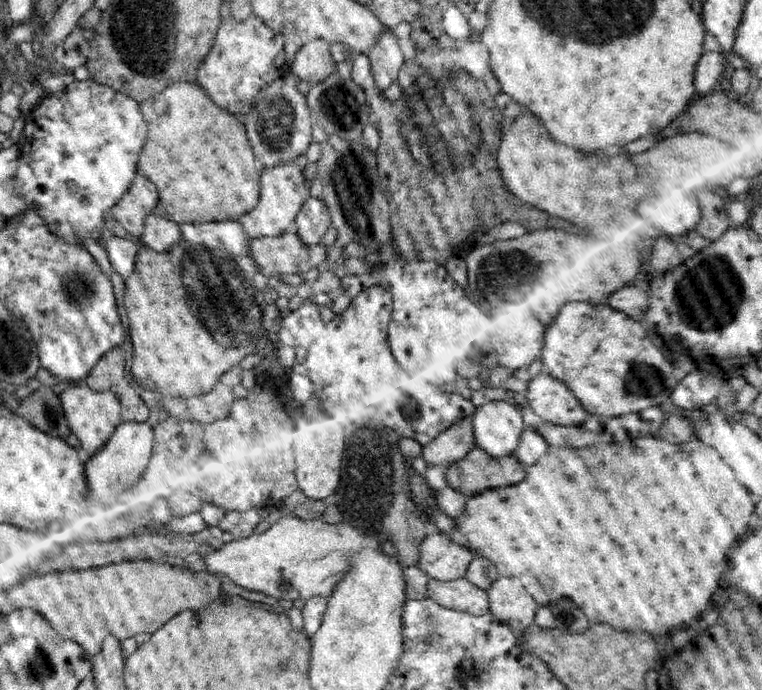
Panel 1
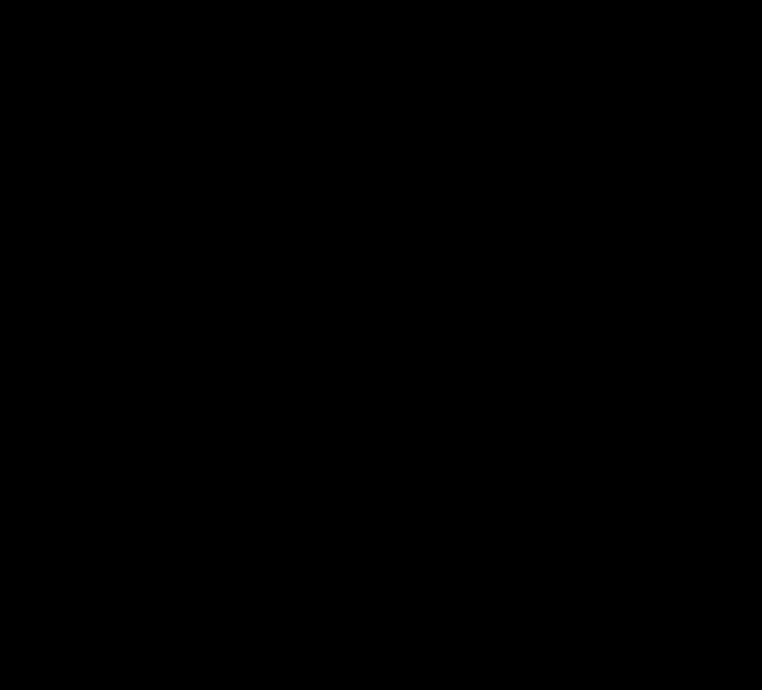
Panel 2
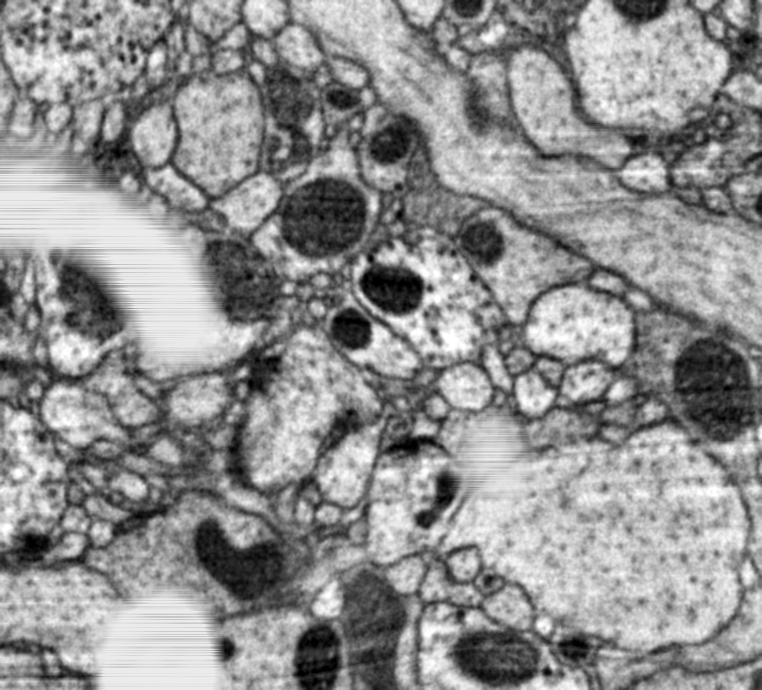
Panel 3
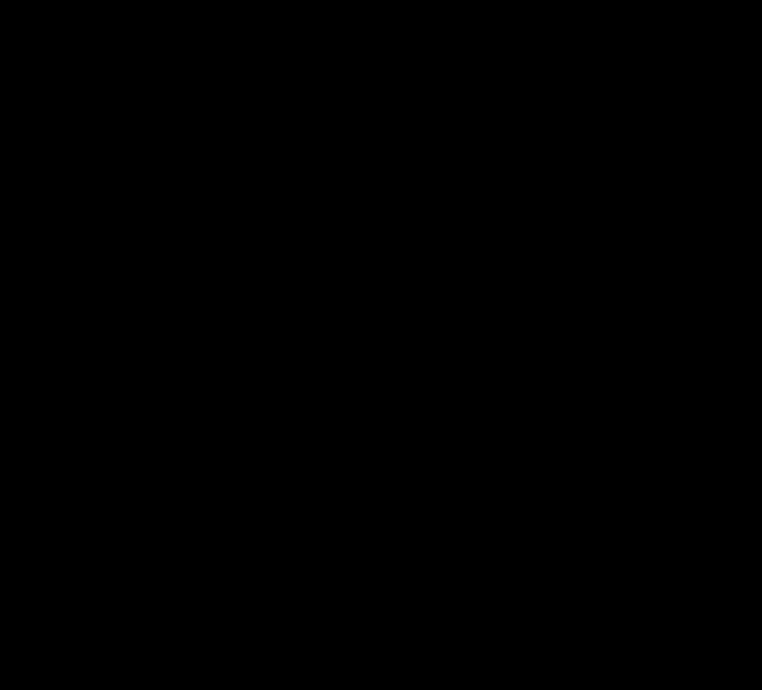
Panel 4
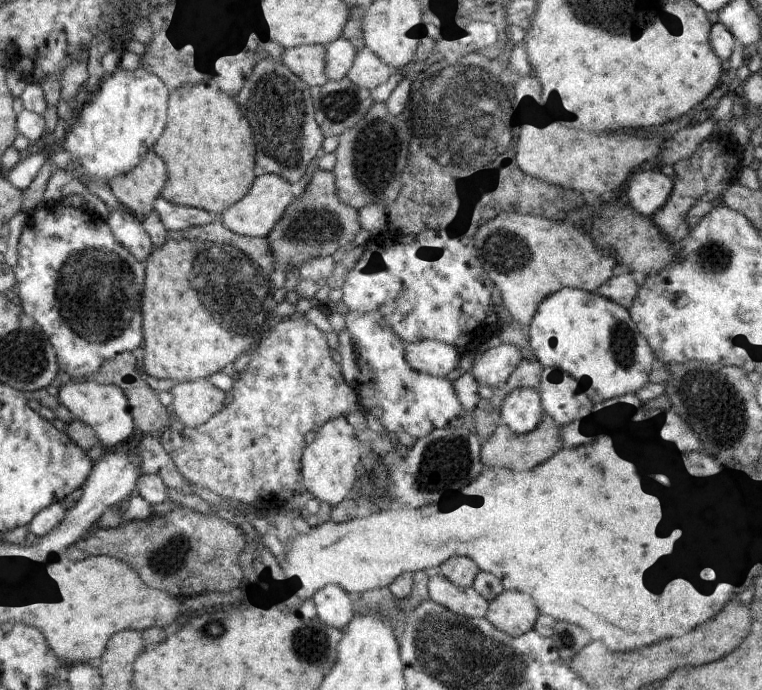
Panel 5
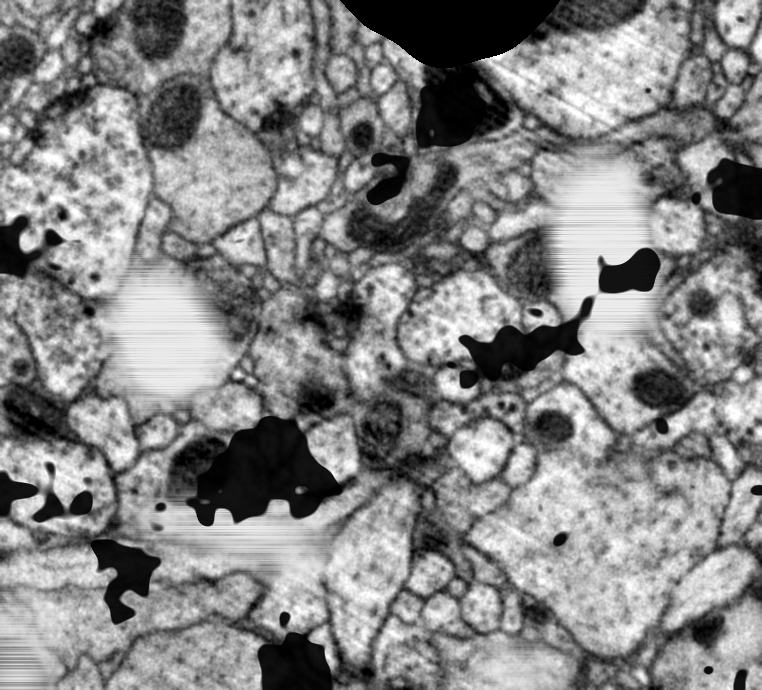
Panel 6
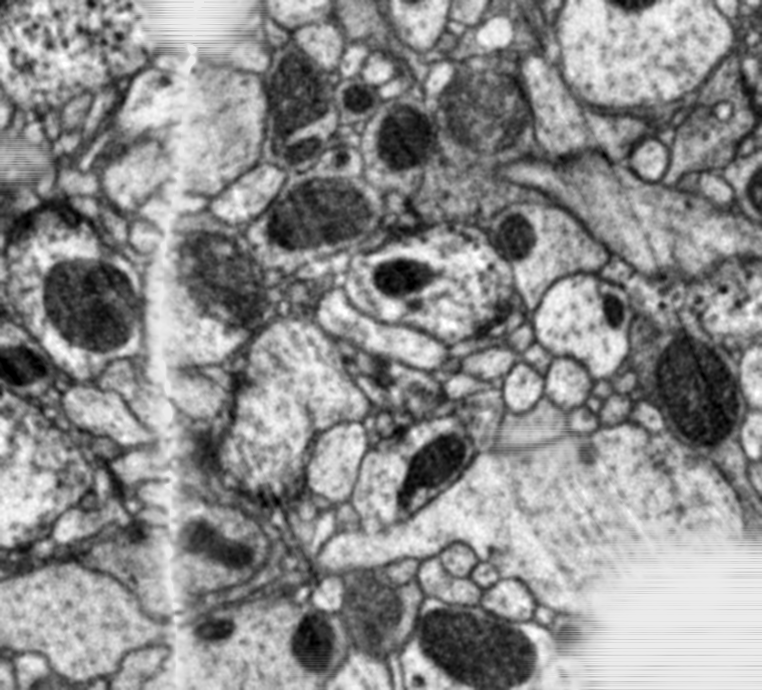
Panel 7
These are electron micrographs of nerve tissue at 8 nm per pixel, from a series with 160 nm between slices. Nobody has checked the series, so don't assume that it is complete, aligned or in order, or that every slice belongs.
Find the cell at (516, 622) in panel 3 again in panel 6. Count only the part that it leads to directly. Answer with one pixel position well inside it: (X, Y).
(481, 606)

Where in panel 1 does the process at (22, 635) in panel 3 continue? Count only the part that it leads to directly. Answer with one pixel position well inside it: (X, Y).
(127, 599)

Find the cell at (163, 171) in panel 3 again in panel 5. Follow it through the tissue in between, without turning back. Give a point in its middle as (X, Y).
(175, 217)

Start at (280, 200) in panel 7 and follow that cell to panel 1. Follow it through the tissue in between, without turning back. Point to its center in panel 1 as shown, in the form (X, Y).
(316, 216)

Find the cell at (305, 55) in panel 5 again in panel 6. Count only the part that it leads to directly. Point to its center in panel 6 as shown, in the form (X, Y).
(342, 72)

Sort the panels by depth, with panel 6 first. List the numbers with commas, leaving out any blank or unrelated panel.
6, 1, 5, 7, 3

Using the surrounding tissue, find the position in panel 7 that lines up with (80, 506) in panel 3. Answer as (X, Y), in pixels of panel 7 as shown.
(91, 499)

